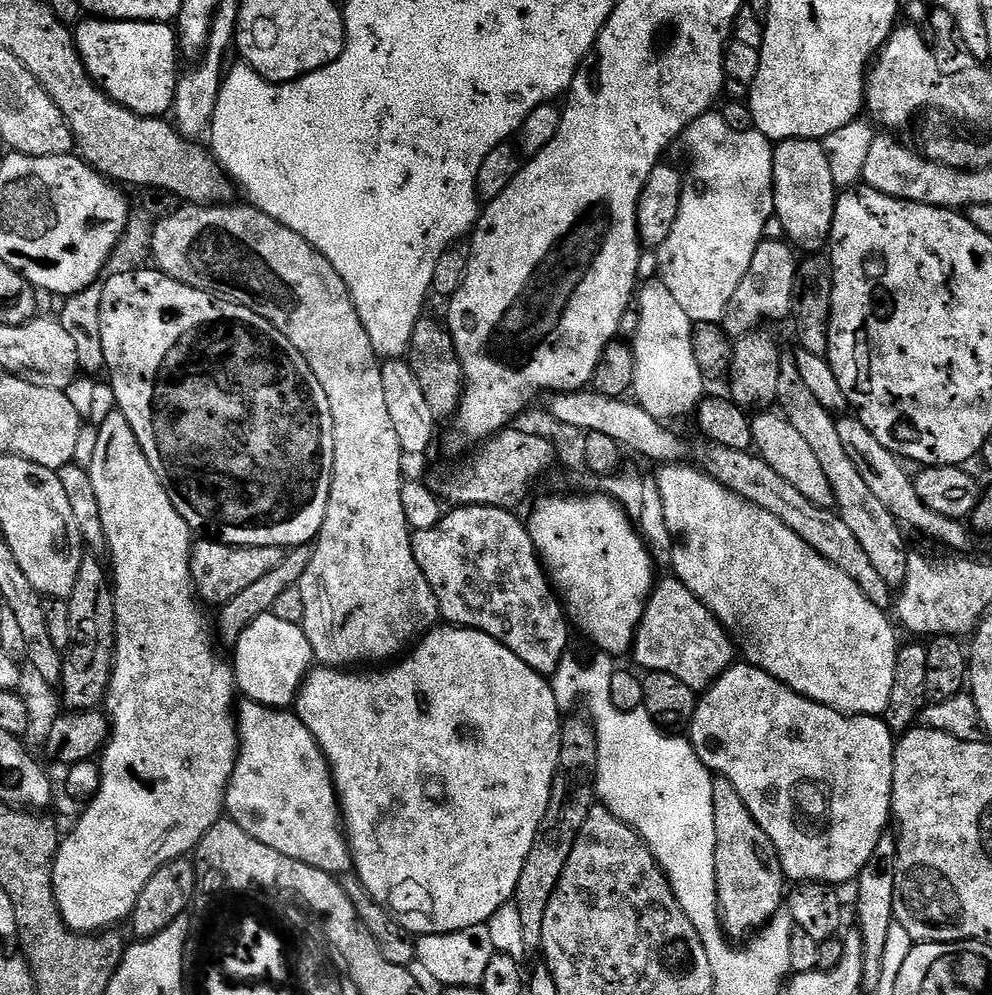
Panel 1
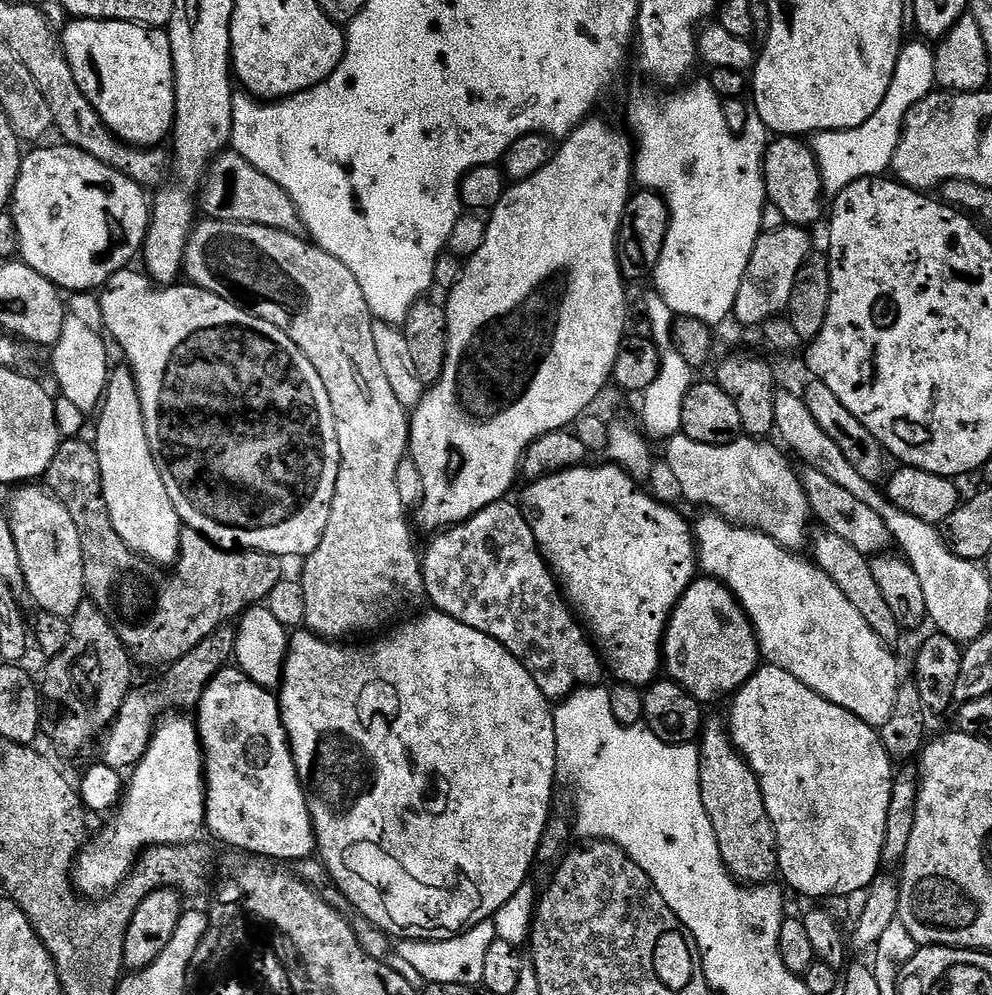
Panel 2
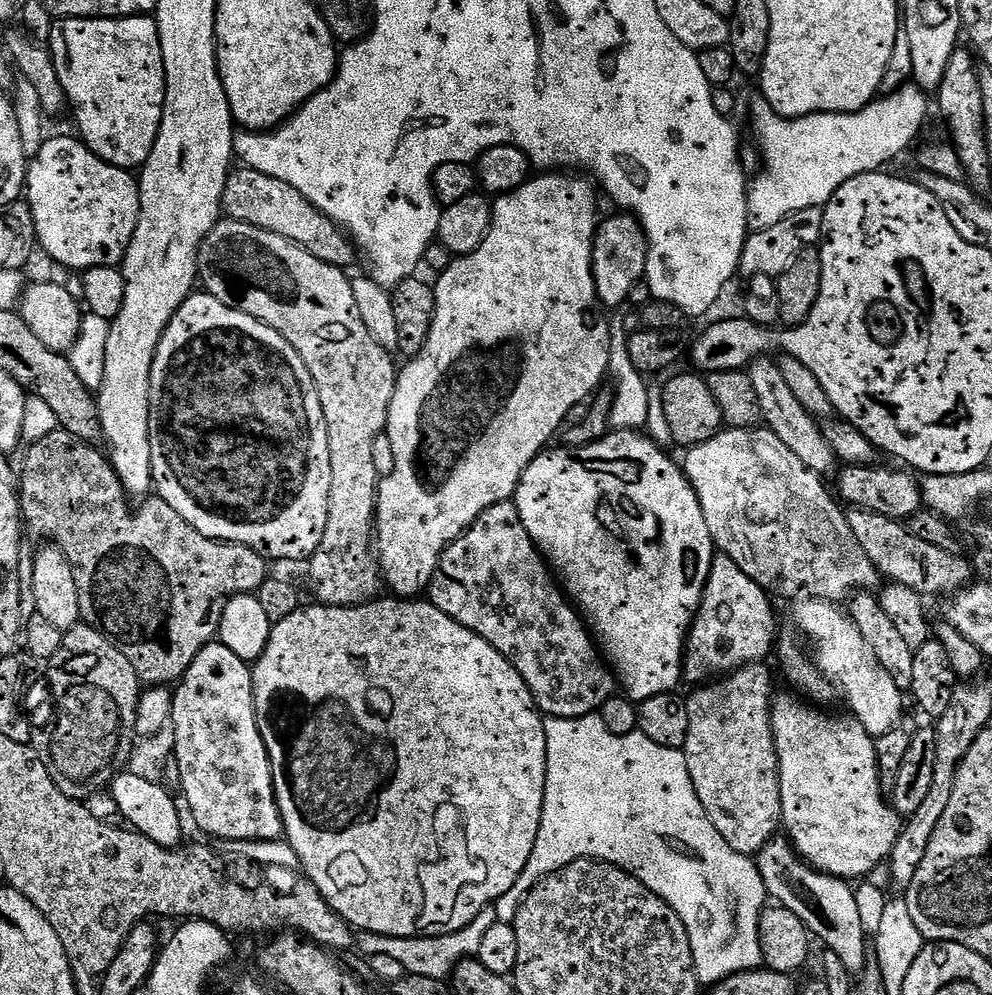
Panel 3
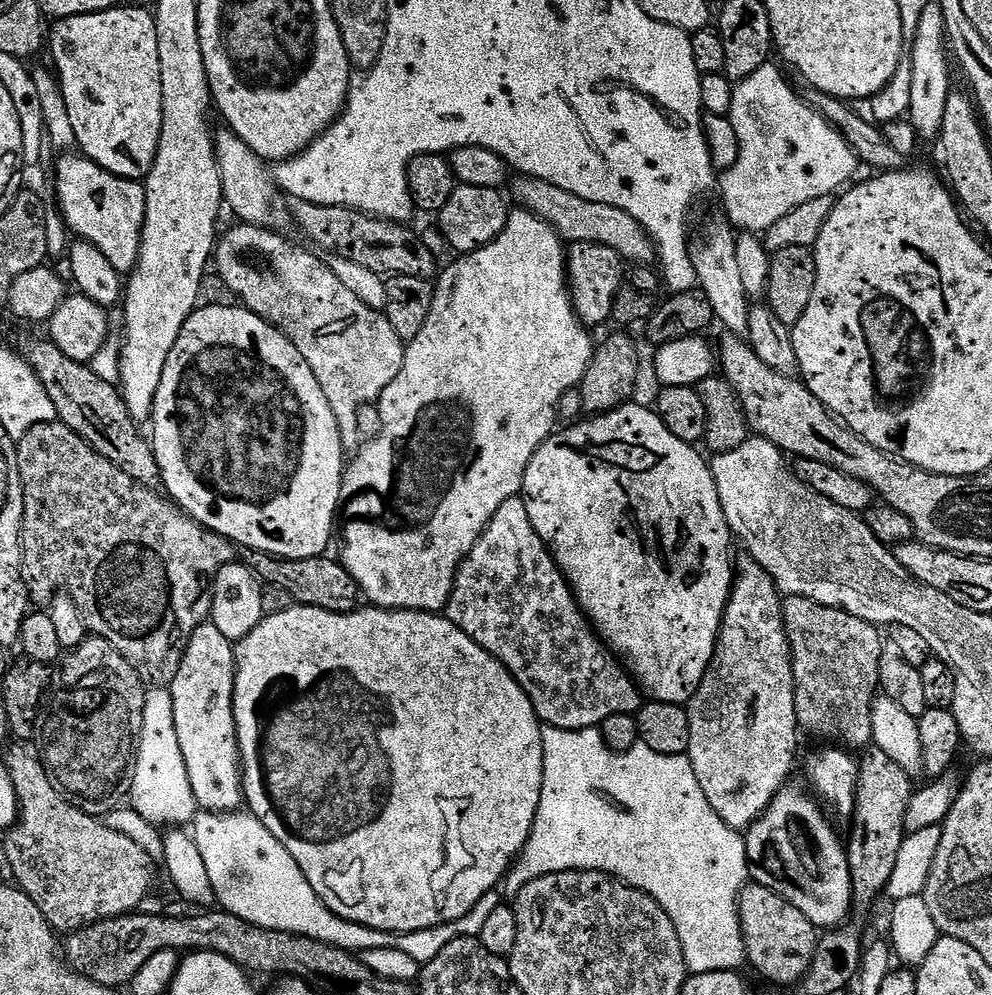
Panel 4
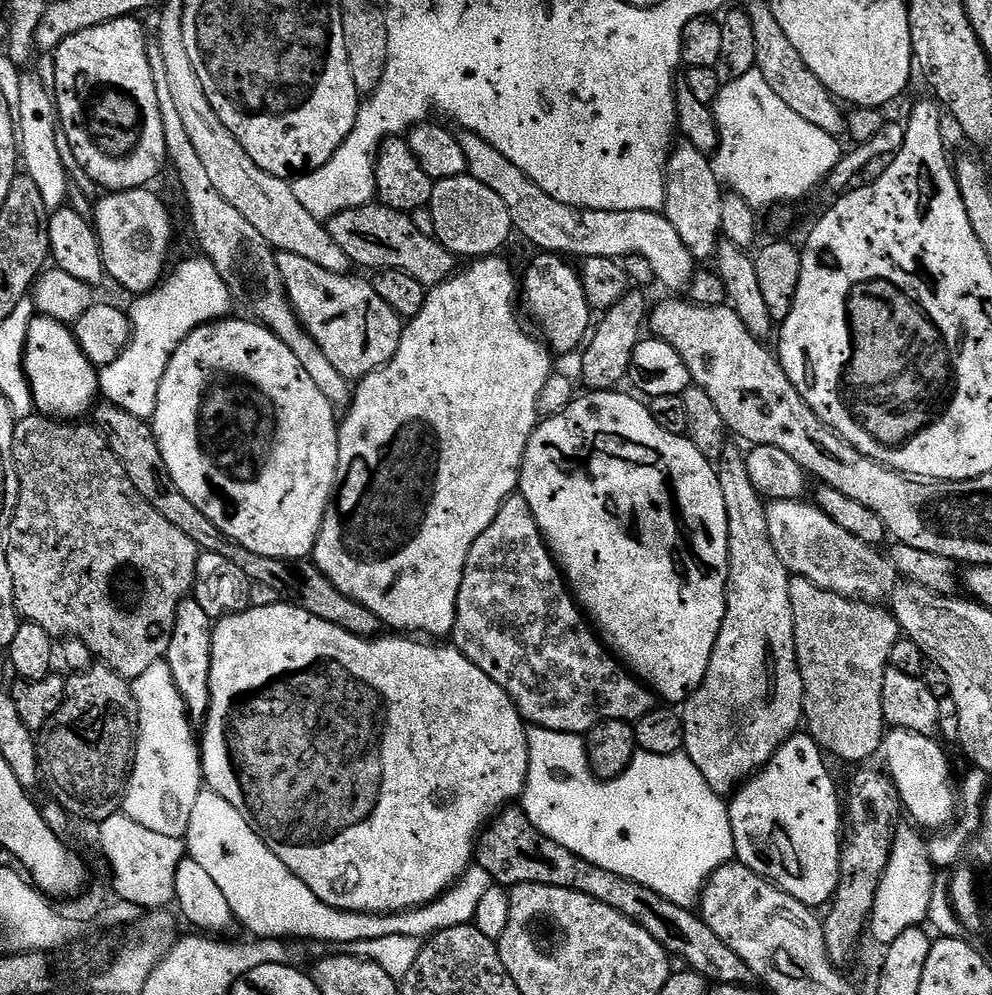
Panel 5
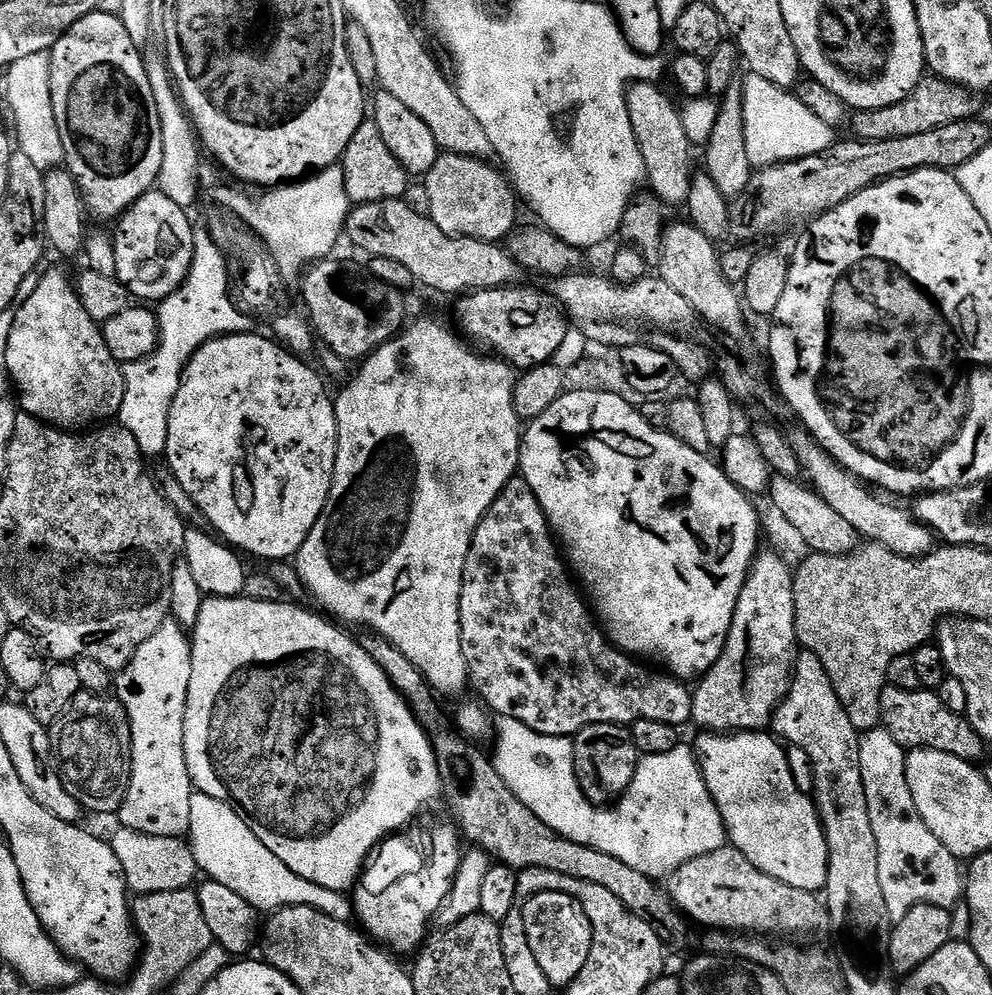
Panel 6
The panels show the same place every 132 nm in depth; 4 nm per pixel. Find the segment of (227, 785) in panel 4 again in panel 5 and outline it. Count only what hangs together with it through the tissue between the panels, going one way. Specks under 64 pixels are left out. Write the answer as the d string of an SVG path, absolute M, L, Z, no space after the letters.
M195 598L181 600L174 618L174 630L170 638L166 662L186 702L189 717L196 722L203 721L210 706L210 658L212 657L213 627L213 617L208 616L206 610L202 610L202 606L198 606Z

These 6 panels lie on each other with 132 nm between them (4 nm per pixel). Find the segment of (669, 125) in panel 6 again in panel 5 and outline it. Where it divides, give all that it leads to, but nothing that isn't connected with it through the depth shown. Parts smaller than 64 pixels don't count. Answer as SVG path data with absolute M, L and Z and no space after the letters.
M687 142L673 147L664 173L663 215L667 216L670 226L678 230L682 242L692 254L693 261L711 261L722 243L722 204L725 193L722 183L711 169L711 159L700 153Z

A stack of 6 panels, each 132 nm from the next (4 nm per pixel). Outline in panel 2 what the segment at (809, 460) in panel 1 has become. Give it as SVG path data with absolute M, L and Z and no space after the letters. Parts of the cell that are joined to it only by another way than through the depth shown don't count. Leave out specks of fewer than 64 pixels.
M805 467L803 471L799 473L800 484L808 499L811 515L815 519L817 516L824 523L821 525L827 531L838 534L838 538L850 542L850 546L854 546L854 550L858 550L869 558L875 558L879 552L886 551L888 544L890 548L893 539L886 522L881 516L874 514L874 510L870 510L870 506L866 506L866 502L858 502L858 498L854 498L854 494L842 490L842 486L838 486L836 482L830 482L830 478L826 478L826 474L822 474L817 468Z

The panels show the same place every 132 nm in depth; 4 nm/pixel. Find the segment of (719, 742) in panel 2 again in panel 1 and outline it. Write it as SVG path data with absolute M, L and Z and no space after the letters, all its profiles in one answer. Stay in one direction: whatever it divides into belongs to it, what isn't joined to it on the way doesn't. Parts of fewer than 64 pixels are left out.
M726 779L714 783L714 826L716 827L716 893L720 898L720 919L733 942L751 938L776 916L785 903L786 877L782 862L770 838L758 826L738 790Z

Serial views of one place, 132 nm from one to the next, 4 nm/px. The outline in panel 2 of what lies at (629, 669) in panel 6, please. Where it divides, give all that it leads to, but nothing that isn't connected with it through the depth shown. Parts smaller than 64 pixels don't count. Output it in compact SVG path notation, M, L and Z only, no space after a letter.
M508 503L486 506L464 523L453 524L429 539L433 540L422 552L424 591L433 609L445 612L474 630L482 630L482 634L506 646L506 650L510 650L510 654L530 670L546 699L559 702L571 696L577 688L599 685L600 675L605 675L606 668L601 653L574 615L552 569L548 567L548 561L540 553L523 511Z

